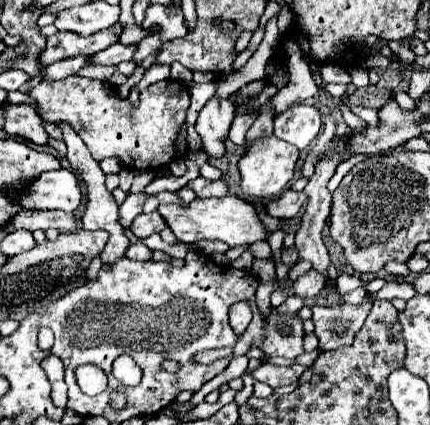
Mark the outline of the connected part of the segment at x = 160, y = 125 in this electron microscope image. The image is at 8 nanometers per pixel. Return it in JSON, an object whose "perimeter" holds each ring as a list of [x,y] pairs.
{"perimeter":[[[67,76],[63,80],[41,80],[27,92],[49,124],[67,122],[85,142],[91,156],[101,162],[115,156],[129,170],[159,170],[175,160],[175,140],[179,138],[189,108],[189,90],[177,80],[161,80],[141,92],[139,106],[121,100],[111,82]]]}

